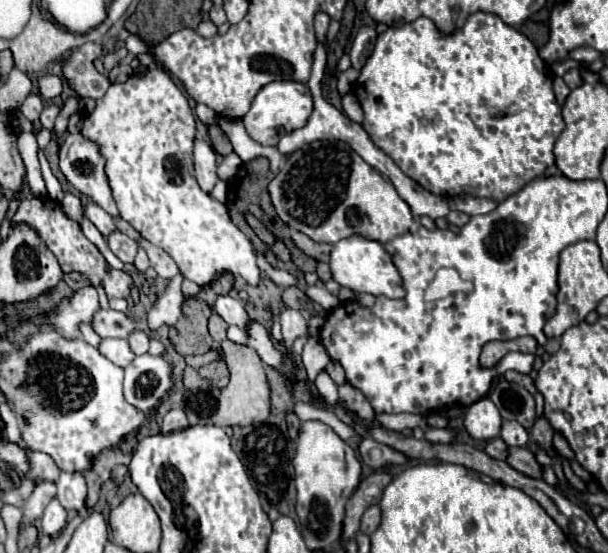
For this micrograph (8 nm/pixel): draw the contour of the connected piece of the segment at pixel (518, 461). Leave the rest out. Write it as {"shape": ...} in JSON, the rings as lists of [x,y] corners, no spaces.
{"shape":[[[510,448],[508,460],[514,470],[528,474],[530,478],[542,478],[542,466],[536,462],[534,454],[528,448]]]}

